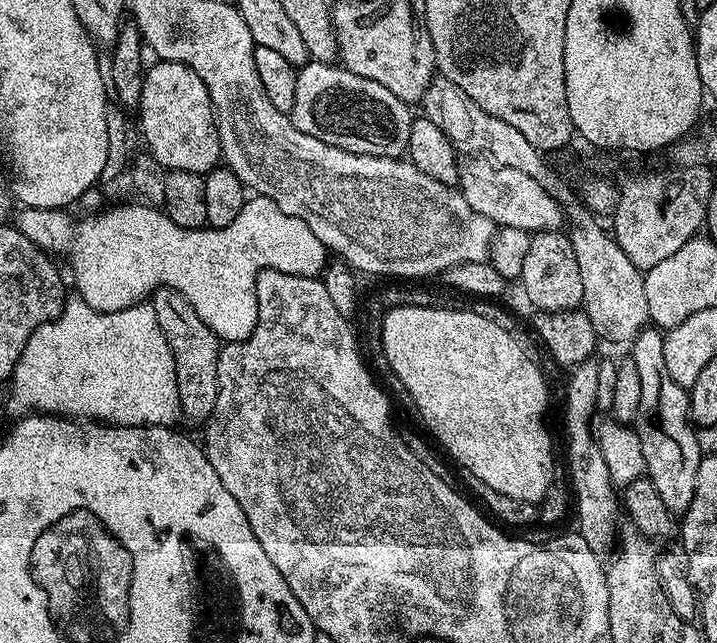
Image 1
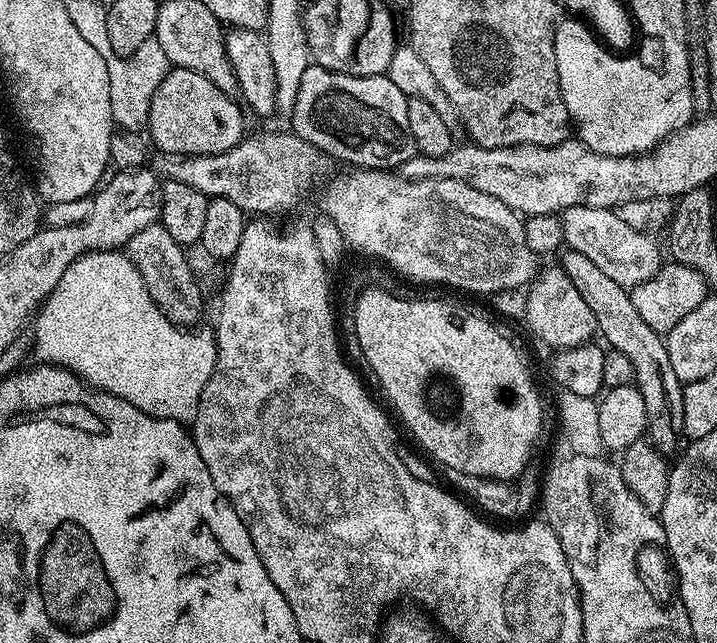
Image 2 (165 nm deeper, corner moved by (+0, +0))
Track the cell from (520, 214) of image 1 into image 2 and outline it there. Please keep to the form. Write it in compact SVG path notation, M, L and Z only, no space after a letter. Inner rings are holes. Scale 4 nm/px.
M574 206L563 212L561 226L563 243L573 252L586 254L586 258L590 258L606 278L614 278L614 282L623 288L631 290L654 278L662 266L660 248L648 237L651 235L622 222L613 209Z

